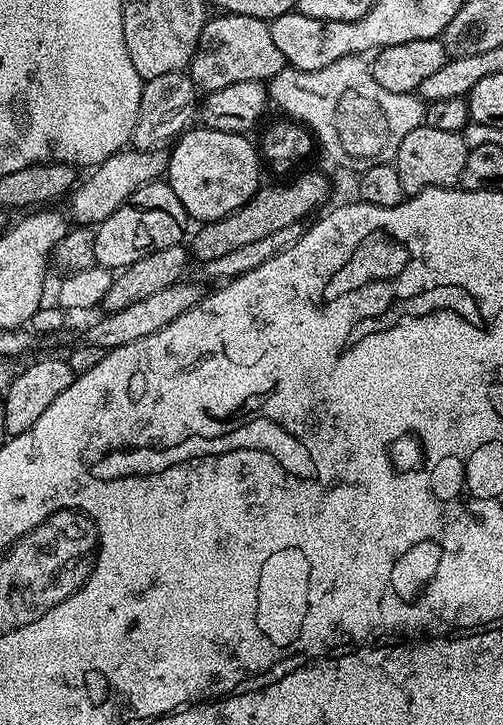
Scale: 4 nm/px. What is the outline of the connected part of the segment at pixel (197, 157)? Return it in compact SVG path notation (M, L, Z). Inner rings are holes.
M195 126L196 128L189 127L187 131L183 133L171 145L172 152L168 156L168 166L166 169L166 183L172 187L174 194L178 194L178 202L182 202L182 206L187 210L189 217L196 222L207 222L209 220L217 220L222 218L226 214L230 214L234 210L238 210L241 206L248 203L248 199L253 196L253 194L259 190L262 186L262 180L260 180L260 168L262 172L262 161L258 155L258 148L255 143L252 144L248 141L249 137L247 135L238 133L238 132L223 132L222 130L214 130L213 128L206 128L203 126Z

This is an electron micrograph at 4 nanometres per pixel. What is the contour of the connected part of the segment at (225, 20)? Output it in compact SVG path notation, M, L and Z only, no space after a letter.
M216 14L216 17L205 19L198 46L192 55L190 77L201 93L222 90L234 82L258 80L267 82L275 78L286 66L286 61L277 43L274 42L269 21Z

